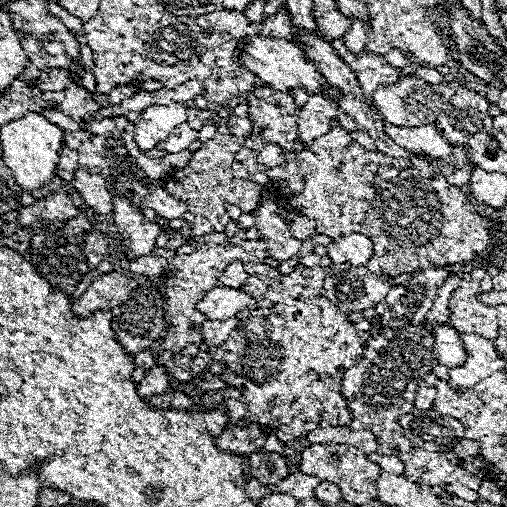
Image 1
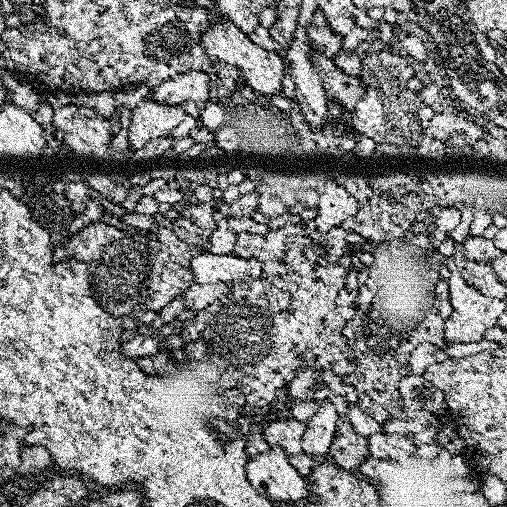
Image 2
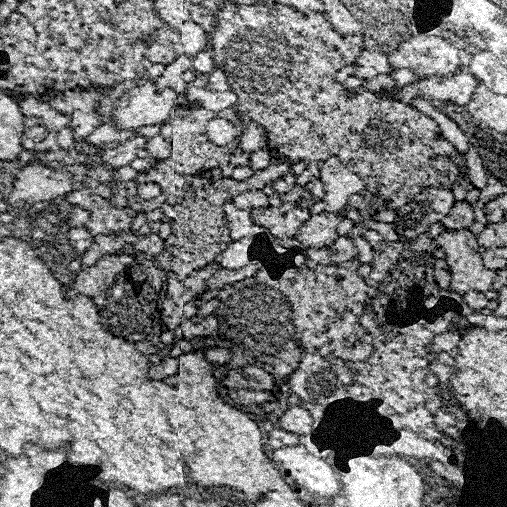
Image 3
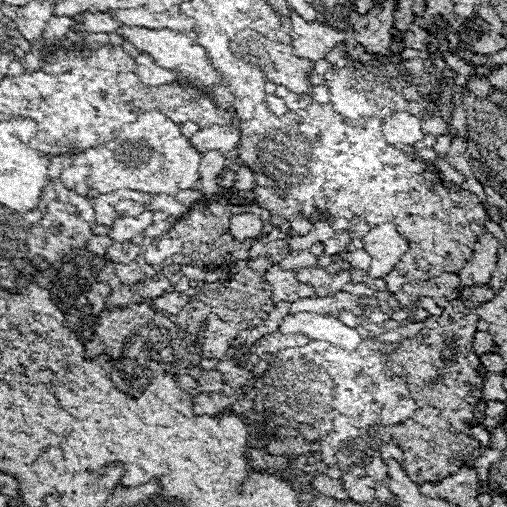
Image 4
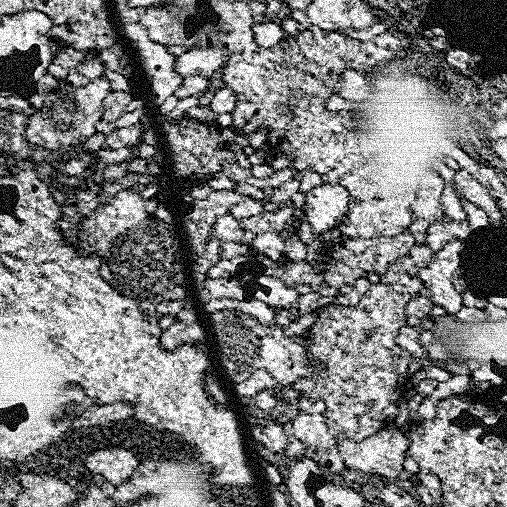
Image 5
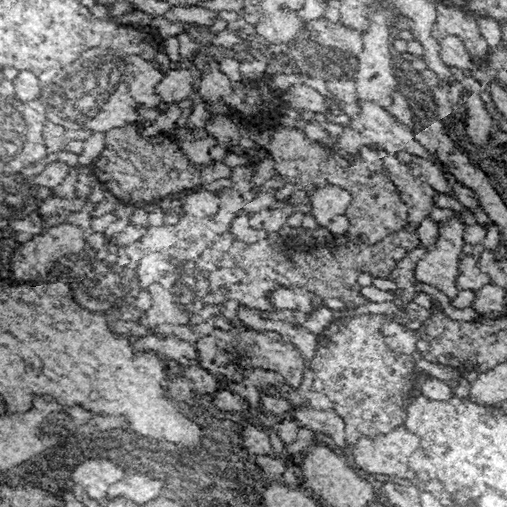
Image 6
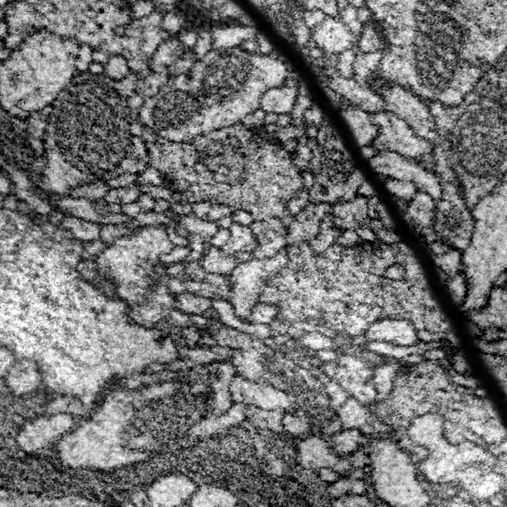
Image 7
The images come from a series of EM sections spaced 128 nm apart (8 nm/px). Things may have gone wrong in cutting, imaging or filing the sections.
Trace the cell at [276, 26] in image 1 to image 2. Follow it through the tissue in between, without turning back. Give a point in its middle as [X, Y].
[287, 16]

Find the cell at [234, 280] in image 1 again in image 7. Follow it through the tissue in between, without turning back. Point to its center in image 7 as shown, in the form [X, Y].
[329, 234]

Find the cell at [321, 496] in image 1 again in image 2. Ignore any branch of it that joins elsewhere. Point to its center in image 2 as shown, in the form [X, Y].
[320, 433]

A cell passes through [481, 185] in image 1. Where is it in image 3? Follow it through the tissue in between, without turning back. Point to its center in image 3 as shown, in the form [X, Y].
[501, 112]

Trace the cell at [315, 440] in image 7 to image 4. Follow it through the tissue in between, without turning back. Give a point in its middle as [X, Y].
[326, 487]

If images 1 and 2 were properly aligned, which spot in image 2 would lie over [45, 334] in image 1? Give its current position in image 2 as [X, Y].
[26, 292]

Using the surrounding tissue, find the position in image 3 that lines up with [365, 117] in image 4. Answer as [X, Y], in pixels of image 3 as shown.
[340, 17]

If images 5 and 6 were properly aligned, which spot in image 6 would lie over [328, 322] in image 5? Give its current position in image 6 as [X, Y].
[335, 325]

